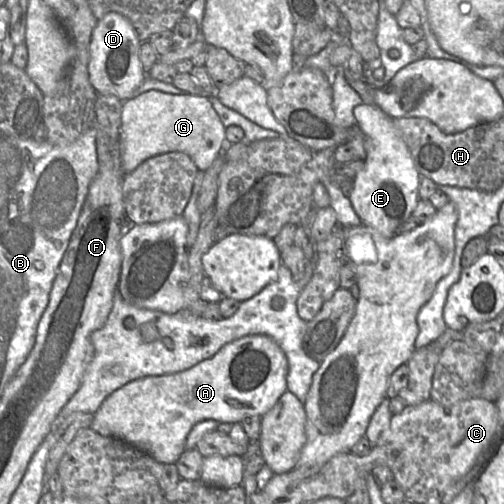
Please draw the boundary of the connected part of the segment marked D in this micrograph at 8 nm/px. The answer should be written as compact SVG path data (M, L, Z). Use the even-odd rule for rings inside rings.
M109 12L99 19L89 43L89 81L97 94L114 95L123 102L134 97L135 91L145 79L139 59L139 41L131 22L117 12Z

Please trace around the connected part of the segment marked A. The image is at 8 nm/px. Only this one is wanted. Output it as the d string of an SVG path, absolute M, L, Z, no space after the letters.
M244 336L222 347L214 356L195 366L173 374L150 376L134 380L112 393L94 414L90 428L102 436L114 437L147 453L160 465L157 481L166 493L180 481L176 462L186 449L186 439L192 427L203 420L238 423L249 416L265 415L287 391L288 361L282 348L269 336Z

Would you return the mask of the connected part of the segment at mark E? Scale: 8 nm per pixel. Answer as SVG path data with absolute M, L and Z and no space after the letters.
M365 103L357 105L353 114L366 138L366 158L364 168L353 178L349 200L363 224L376 229L384 237L391 238L411 216L420 199L420 173L393 117L376 105Z

